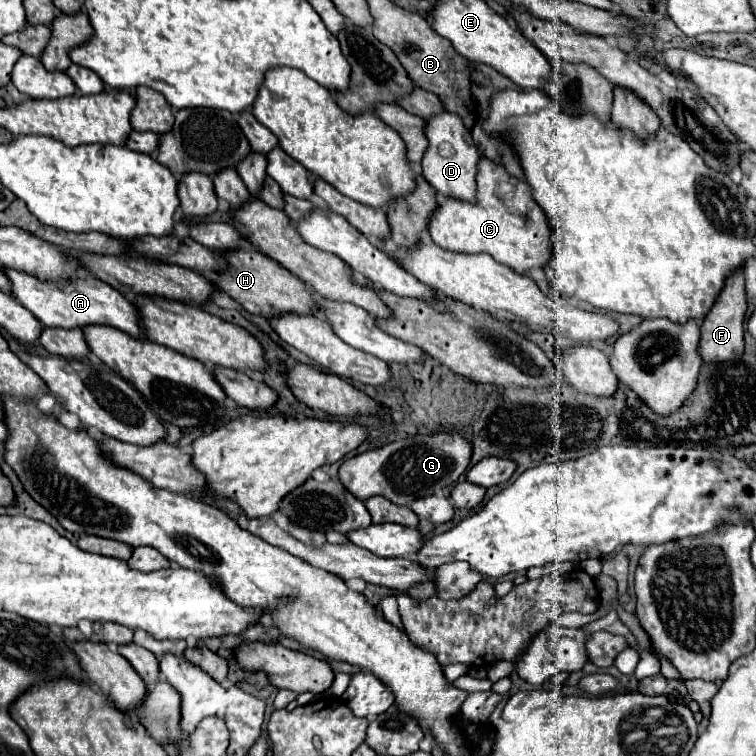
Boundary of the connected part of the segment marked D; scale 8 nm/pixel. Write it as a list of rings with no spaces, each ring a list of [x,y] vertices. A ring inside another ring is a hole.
[[[447,110],[433,114],[431,118],[425,120],[425,136],[429,140],[429,146],[421,160],[423,178],[441,196],[475,202],[475,186],[477,186],[475,174],[477,174],[479,150],[477,150],[475,142],[471,142],[471,132],[463,126],[463,120],[457,114],[451,114]]]

